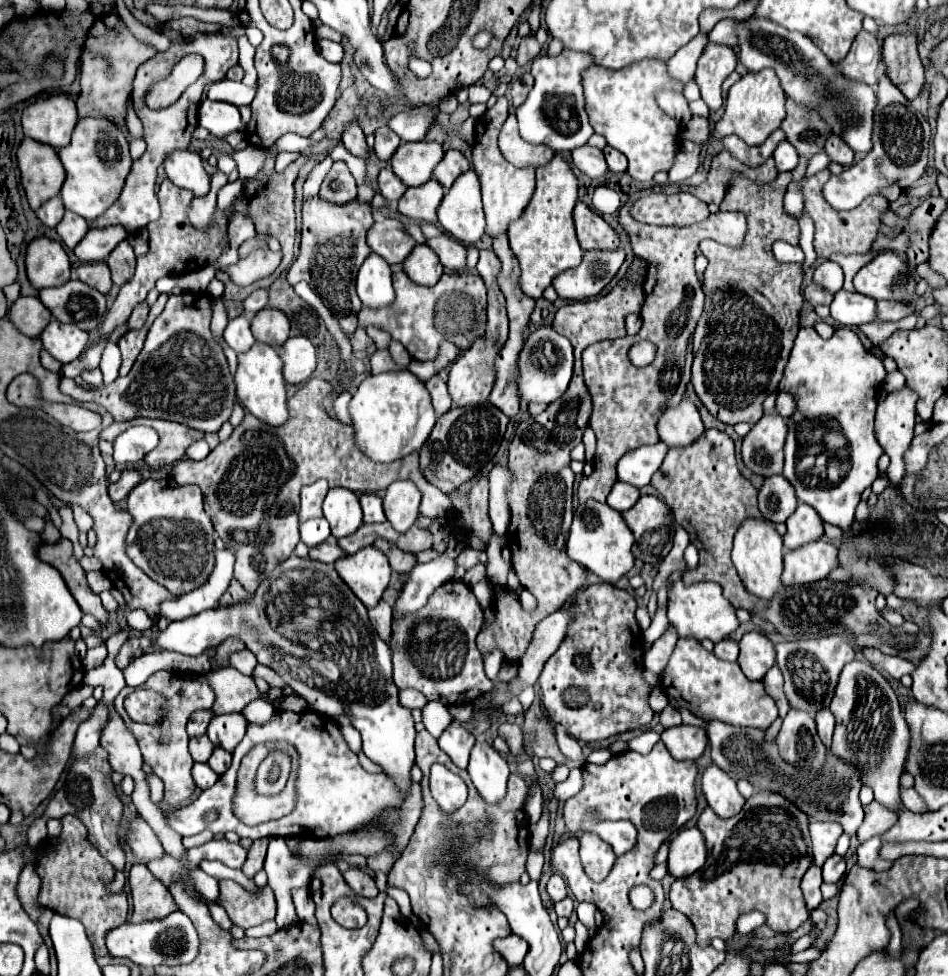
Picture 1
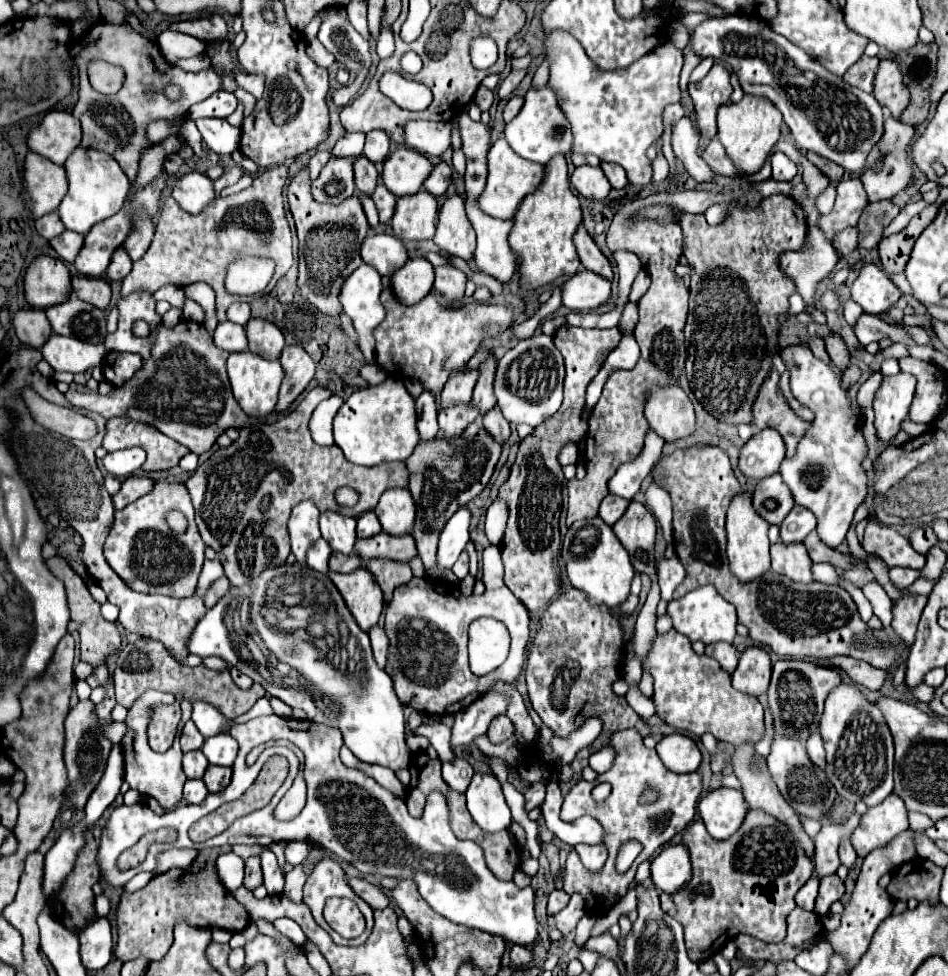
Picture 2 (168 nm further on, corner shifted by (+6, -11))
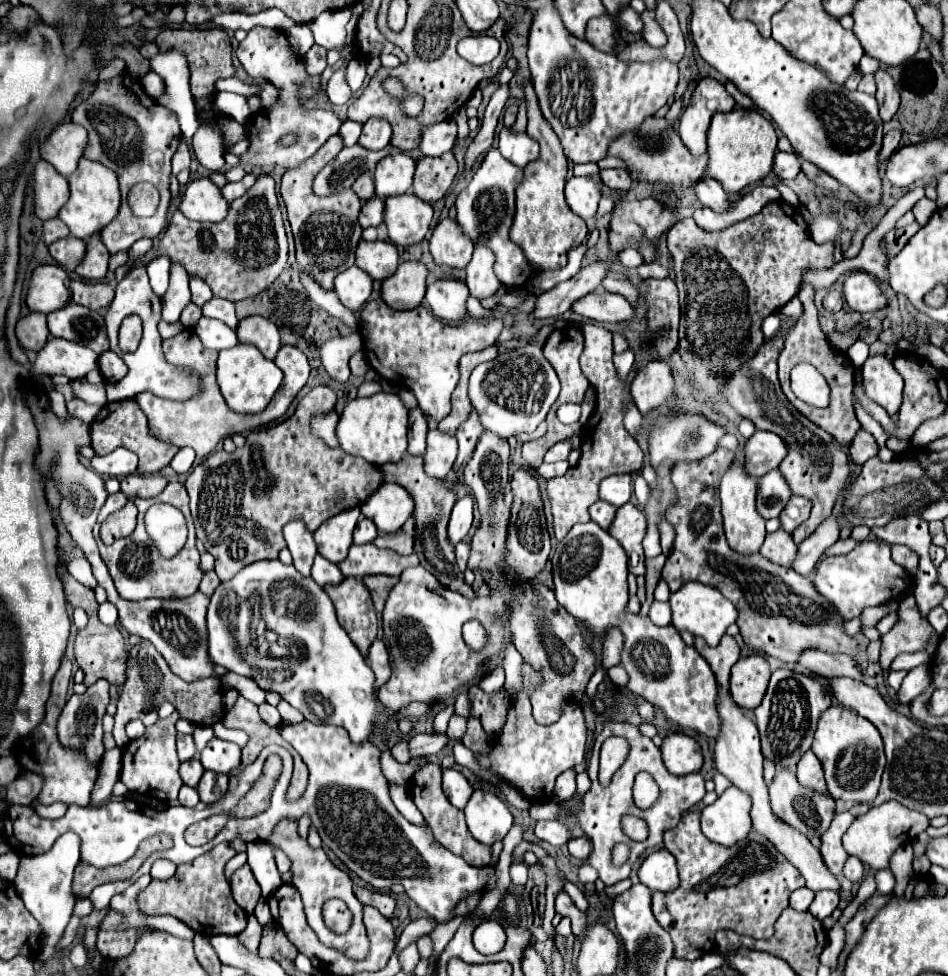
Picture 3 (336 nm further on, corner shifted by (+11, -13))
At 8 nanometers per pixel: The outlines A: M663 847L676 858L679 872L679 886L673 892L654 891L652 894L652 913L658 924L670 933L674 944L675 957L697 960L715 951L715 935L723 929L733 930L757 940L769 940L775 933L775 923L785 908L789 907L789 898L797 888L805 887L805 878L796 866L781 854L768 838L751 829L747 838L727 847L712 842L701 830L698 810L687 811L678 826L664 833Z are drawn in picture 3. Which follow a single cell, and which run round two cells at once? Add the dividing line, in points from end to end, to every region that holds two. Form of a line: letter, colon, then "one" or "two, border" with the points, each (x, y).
A: one

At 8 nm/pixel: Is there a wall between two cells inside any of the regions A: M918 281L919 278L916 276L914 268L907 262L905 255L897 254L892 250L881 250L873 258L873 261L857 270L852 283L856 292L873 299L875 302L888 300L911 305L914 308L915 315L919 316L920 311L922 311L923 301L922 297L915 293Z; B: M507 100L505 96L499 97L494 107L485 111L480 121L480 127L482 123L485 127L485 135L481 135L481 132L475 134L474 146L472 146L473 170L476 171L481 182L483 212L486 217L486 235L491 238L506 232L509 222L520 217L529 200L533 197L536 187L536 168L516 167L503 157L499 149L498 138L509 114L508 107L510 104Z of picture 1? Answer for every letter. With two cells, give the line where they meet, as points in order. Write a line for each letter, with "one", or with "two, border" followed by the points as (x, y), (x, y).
A: one
B: one

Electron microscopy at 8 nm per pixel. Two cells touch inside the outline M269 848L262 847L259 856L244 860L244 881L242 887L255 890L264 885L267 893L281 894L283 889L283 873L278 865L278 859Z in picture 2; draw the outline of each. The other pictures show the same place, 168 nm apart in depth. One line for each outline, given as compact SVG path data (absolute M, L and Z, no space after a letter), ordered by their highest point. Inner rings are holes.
M262 847L259 853L263 876L263 885L271 895L281 894L283 889L283 873L278 859L269 848Z
M253 856L244 860L244 862L244 881L242 887L253 891L257 886L263 885L260 858L259 856Z

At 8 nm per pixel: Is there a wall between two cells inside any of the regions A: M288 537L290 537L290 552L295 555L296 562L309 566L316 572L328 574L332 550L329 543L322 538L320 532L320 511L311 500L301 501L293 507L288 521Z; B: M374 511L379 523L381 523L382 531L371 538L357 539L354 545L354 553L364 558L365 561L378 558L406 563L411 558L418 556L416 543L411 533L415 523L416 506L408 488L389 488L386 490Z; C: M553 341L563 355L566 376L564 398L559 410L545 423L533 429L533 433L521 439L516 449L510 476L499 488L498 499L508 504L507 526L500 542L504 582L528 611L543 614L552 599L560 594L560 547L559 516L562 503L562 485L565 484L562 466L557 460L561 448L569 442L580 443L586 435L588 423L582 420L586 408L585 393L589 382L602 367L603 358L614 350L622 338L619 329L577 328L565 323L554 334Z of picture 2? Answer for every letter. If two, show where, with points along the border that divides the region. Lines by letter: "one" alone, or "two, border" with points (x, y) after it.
A: two, border (321, 536), (306, 552), (306, 564)
B: two, border (382, 531), (387, 531), (393, 535), (402, 535), (410, 532)
C: one

